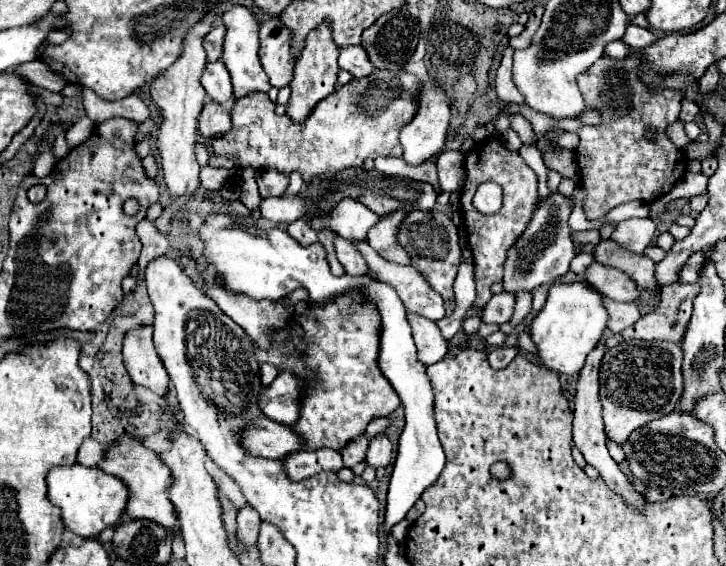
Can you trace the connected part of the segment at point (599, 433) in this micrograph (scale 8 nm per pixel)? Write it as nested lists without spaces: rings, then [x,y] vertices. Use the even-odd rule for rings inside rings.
[[[606,334],[602,336],[602,340],[598,342],[598,346],[588,354],[586,358],[586,366],[584,370],[580,372],[580,378],[578,378],[578,390],[576,390],[576,396],[574,396],[574,428],[572,428],[572,440],[574,440],[574,446],[582,452],[582,456],[586,458],[586,462],[590,466],[594,466],[600,476],[604,478],[604,482],[616,492],[620,494],[628,504],[640,508],[644,506],[644,498],[632,488],[630,480],[626,478],[626,474],[620,470],[620,466],[612,460],[612,456],[608,454],[608,448],[606,448],[606,438],[604,438],[604,424],[602,424],[602,418],[600,418],[600,400],[598,400],[598,368],[600,368],[600,360],[606,352]]]

